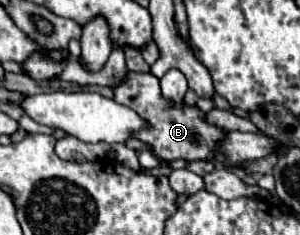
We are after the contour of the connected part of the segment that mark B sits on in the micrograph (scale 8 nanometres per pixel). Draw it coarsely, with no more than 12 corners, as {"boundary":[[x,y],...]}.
{"boundary":[[128,73],[114,99],[150,125],[154,155],[212,159],[222,129],[166,101],[150,73]]}

